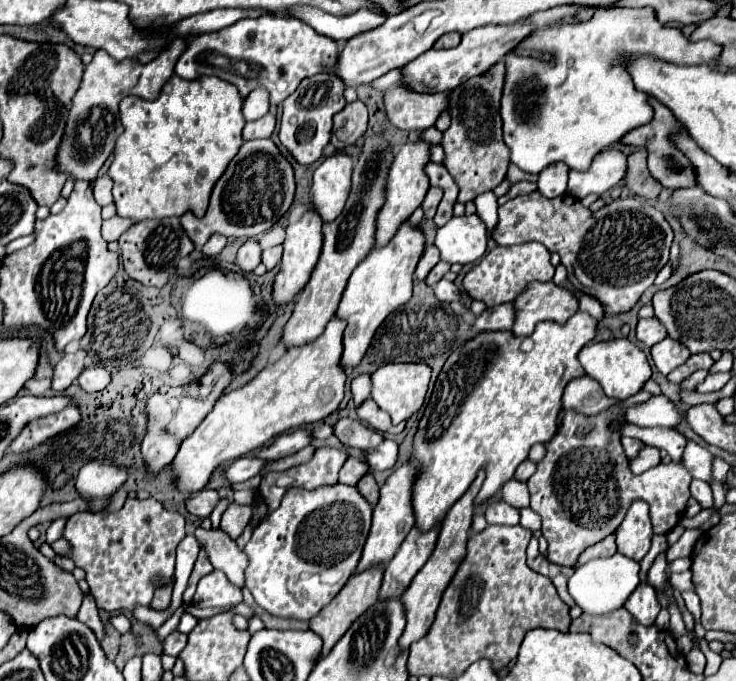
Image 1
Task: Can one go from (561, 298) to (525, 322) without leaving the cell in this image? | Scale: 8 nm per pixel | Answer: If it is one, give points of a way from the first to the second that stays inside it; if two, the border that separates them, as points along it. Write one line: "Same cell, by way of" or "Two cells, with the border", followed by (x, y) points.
Same cell, by way of (543, 312)

